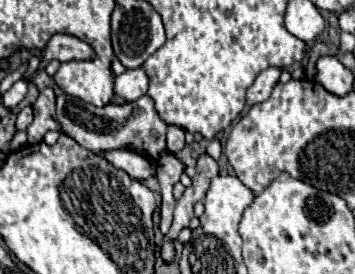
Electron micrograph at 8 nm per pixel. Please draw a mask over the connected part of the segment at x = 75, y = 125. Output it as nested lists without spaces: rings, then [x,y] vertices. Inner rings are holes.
[[[59,94],[57,96],[57,120],[61,124],[61,130],[75,138],[83,148],[93,150],[93,152],[107,152],[107,150],[121,150],[121,148],[131,148],[137,152],[143,152],[155,160],[159,160],[165,152],[165,132],[167,124],[159,118],[155,112],[153,100],[149,96],[141,96],[135,102],[109,102],[107,106],[93,106],[87,104],[75,96]],[[151,132],[157,132],[157,138],[151,136]]]

